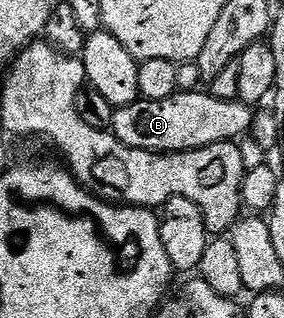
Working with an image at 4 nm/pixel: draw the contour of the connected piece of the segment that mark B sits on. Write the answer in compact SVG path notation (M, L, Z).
M207 91L174 93L167 99L134 101L116 108L111 131L126 146L151 152L183 152L213 143L238 140L254 121L252 106L239 99L215 97Z

